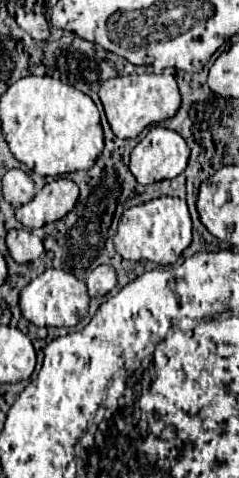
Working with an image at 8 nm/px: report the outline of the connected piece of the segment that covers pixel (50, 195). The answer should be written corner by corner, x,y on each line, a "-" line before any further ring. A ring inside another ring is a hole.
70,178
50,180
28,204
24,204
16,218
26,228
42,228
48,222
64,218
78,200
78,186

